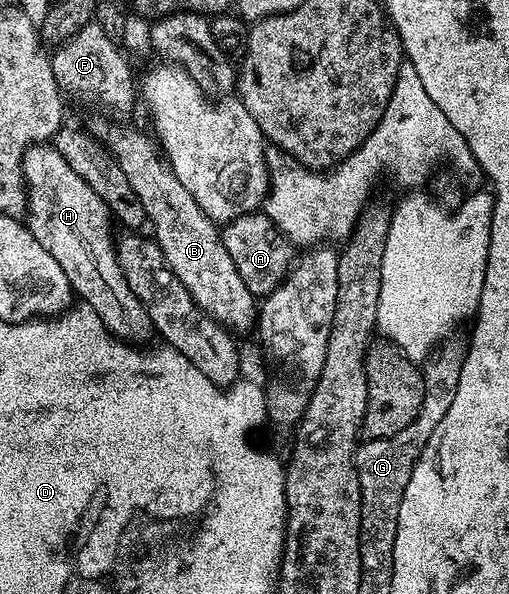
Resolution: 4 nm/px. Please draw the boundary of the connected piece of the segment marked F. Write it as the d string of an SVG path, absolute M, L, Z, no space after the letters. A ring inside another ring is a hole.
M95 21L78 29L78 33L59 44L58 49L51 52L50 58L56 83L61 92L69 96L77 95L80 99L89 99L92 103L124 111L131 105L132 98L138 95L137 86L135 89L132 85L132 71L128 68L129 56L102 33Z

